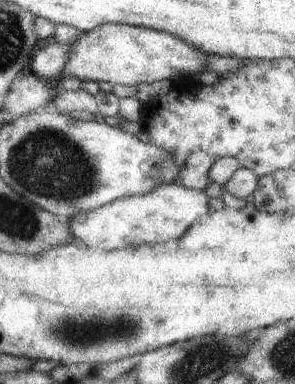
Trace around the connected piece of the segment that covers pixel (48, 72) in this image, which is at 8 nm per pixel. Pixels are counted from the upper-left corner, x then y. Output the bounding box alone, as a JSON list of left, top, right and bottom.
[29,40,74,80]

